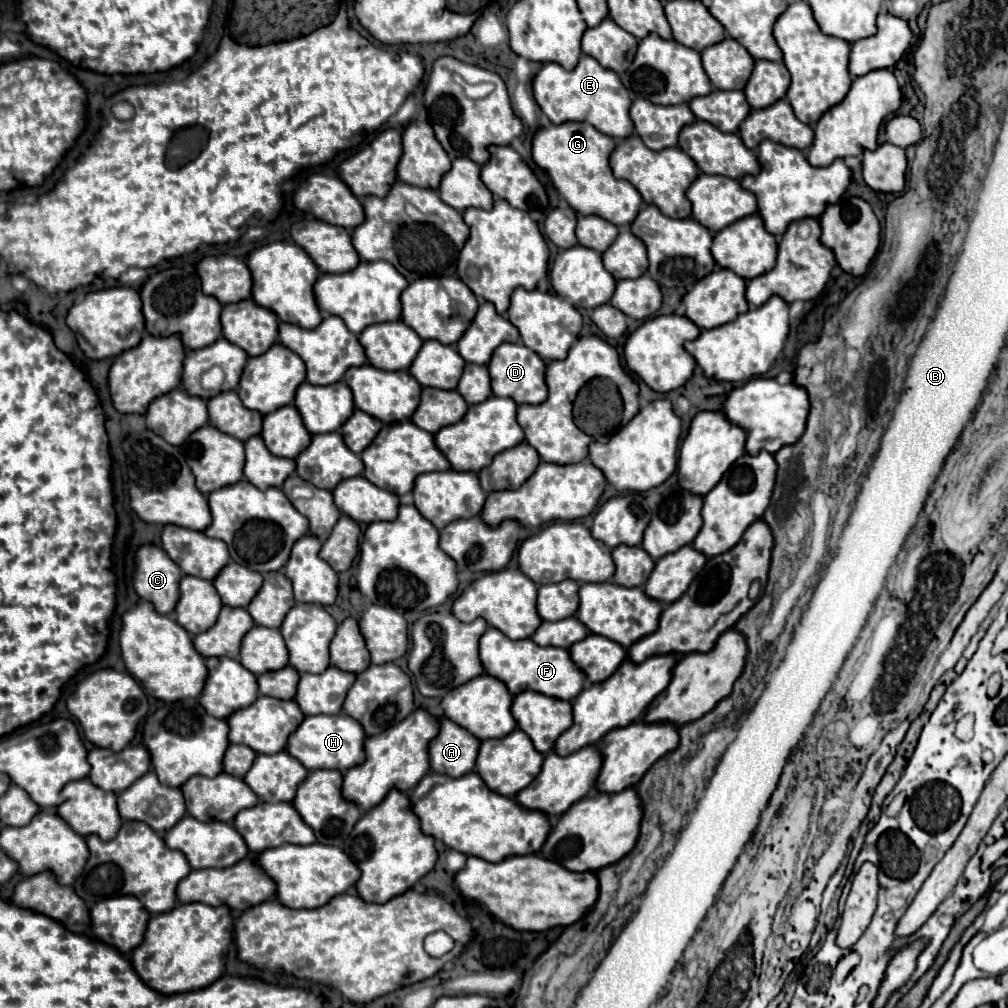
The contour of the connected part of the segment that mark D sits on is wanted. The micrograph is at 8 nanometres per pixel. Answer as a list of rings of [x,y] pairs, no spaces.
[[[501,344],[499,348],[495,348],[487,368],[489,368],[489,376],[491,376],[493,396],[511,398],[517,404],[541,404],[547,398],[545,362],[527,346],[523,346],[523,344]]]

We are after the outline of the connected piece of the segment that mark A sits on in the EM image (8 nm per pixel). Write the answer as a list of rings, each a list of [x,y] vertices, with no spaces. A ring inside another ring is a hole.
[[[449,718],[439,720],[439,734],[429,742],[431,770],[459,778],[475,768],[479,740]]]

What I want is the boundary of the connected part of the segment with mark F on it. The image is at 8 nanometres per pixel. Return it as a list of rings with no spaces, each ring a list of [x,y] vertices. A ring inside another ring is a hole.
[[[487,628],[479,640],[479,658],[485,672],[497,680],[501,680],[509,692],[521,694],[525,690],[535,690],[551,698],[573,700],[585,686],[585,674],[573,664],[569,652],[565,648],[555,646],[537,646],[531,638],[527,640],[509,640],[501,630]]]

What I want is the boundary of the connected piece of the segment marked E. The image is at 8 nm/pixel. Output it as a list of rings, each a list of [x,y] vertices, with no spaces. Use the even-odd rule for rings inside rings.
[[[581,56],[579,64],[573,70],[565,70],[555,62],[547,62],[541,66],[537,76],[533,78],[533,96],[543,110],[543,114],[553,122],[553,124],[563,124],[563,122],[589,122],[593,124],[599,132],[621,140],[629,138],[633,134],[633,122],[629,118],[629,108],[631,108],[631,98],[621,84],[619,76],[603,68],[595,58],[591,56]]]

